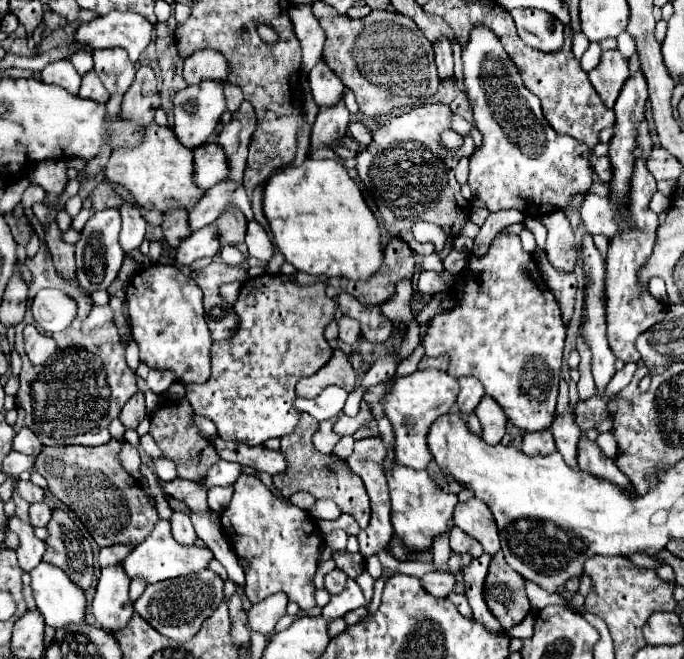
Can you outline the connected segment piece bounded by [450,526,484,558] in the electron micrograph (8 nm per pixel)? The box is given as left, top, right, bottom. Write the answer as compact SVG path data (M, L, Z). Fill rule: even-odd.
M452 528L452 532L450 532L450 548L452 548L452 552L456 552L456 554L470 554L472 558L480 558L482 554L484 554L484 550L482 550L482 546L474 540L474 538L470 538L470 536L466 536L460 528Z

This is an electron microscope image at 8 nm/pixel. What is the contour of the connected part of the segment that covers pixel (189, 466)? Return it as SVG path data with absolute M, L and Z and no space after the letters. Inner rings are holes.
M180 398L168 406L160 406L150 418L150 436L154 438L162 454L176 464L178 478L200 482L206 478L206 472L218 462L220 456L214 452L214 446L210 444L210 440L196 426L194 416L196 414L190 408L190 402L186 398Z

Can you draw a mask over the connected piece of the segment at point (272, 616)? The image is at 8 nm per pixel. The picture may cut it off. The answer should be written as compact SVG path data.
M278 594L278 596L270 596L258 604L254 604L248 610L248 626L250 632L260 632L260 634L272 634L276 622L286 614L286 604L288 598Z

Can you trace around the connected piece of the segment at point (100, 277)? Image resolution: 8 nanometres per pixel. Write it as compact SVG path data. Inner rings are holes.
M104 208L92 214L92 218L86 222L84 230L80 232L80 240L76 242L76 278L80 282L82 288L86 288L88 292L94 290L106 290L108 284L116 278L122 260L124 260L124 252L118 244L118 232L120 232L120 210L118 208Z

